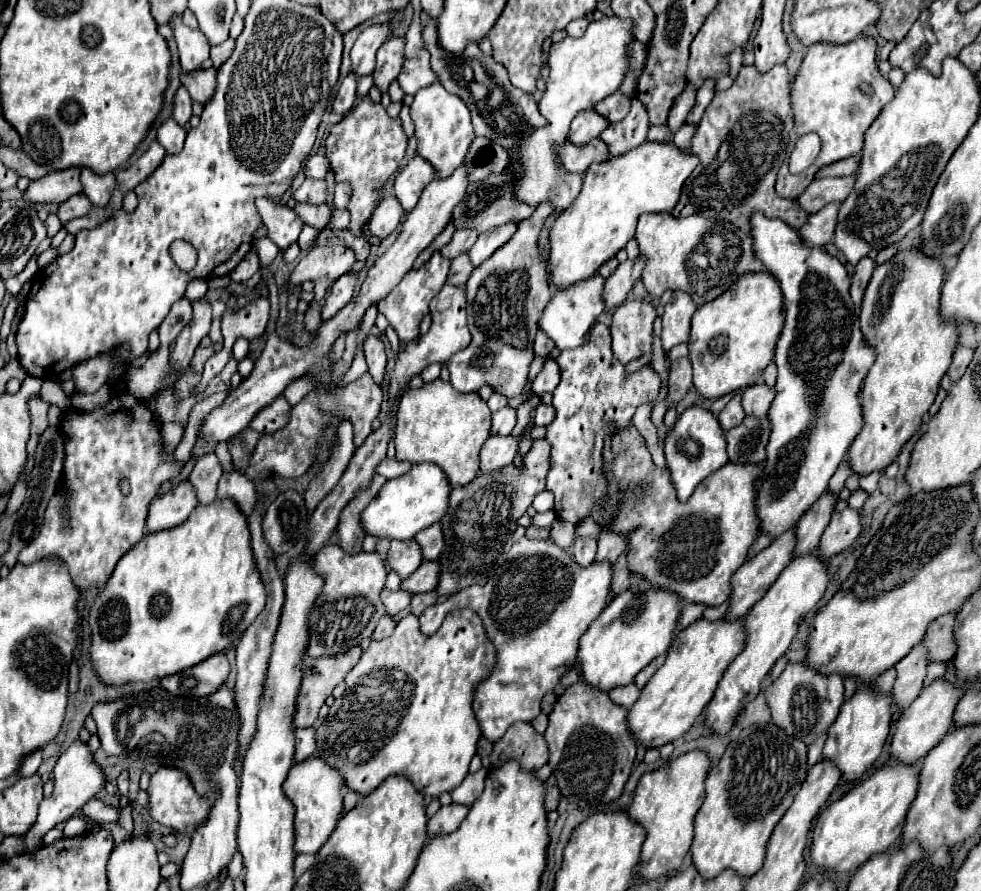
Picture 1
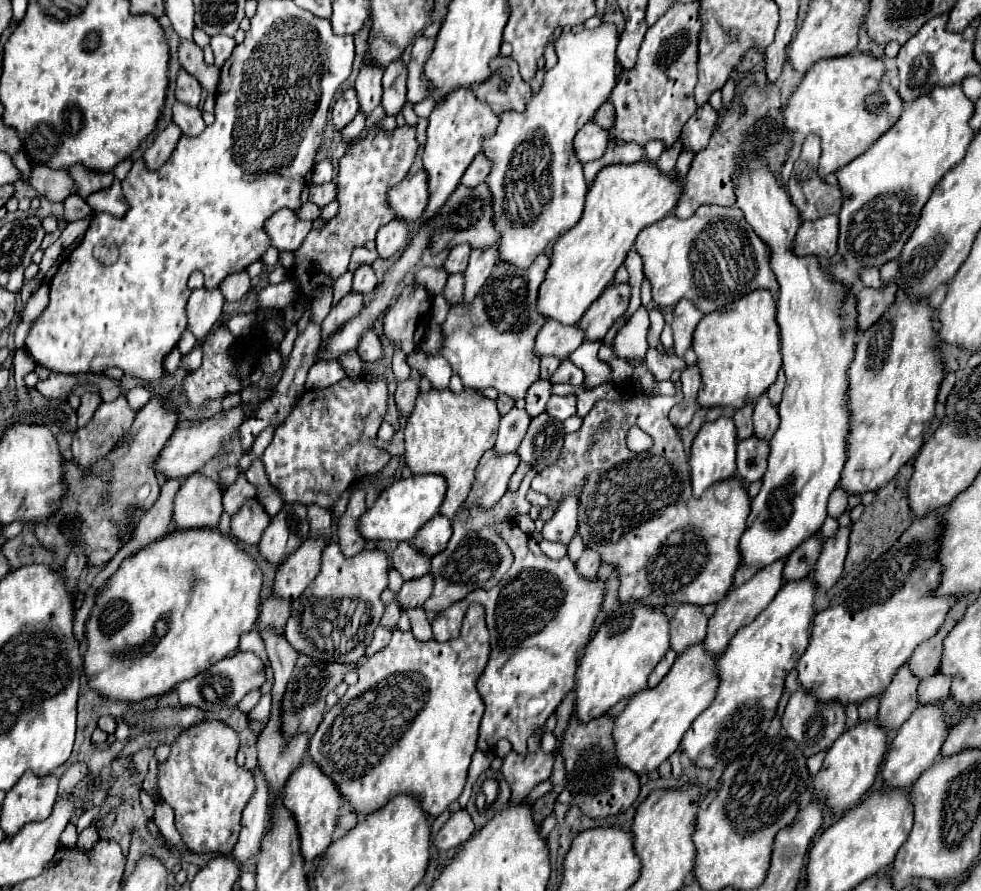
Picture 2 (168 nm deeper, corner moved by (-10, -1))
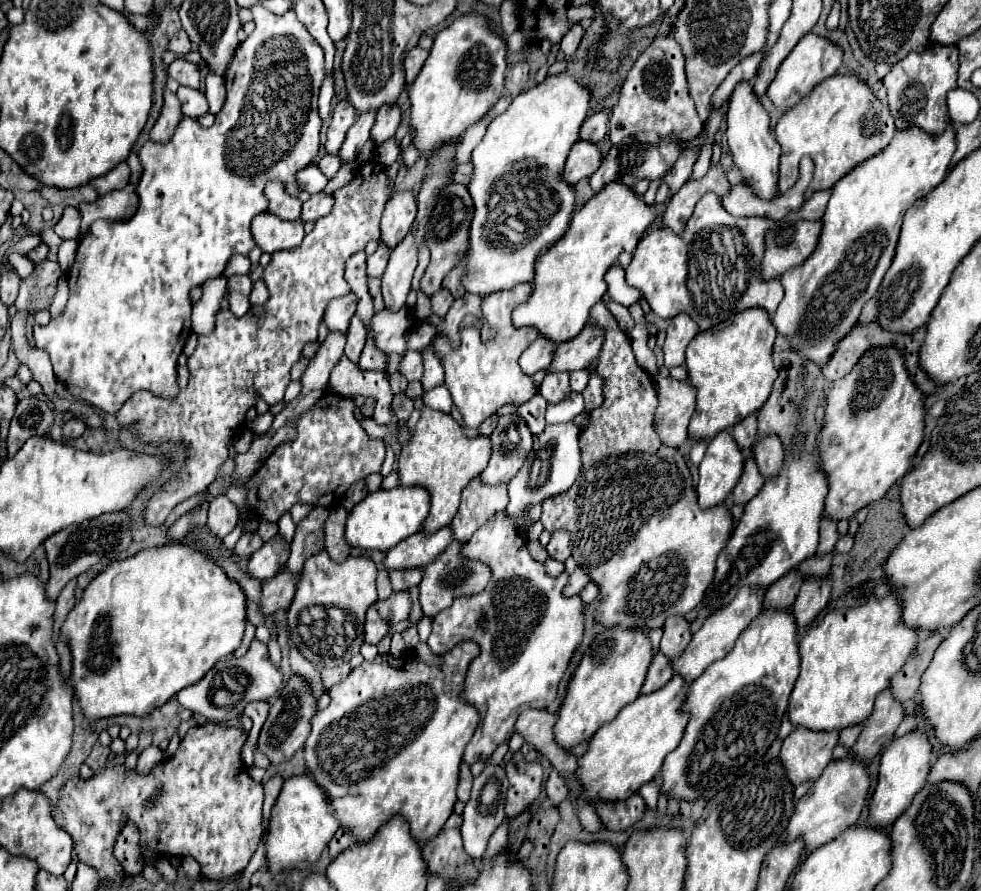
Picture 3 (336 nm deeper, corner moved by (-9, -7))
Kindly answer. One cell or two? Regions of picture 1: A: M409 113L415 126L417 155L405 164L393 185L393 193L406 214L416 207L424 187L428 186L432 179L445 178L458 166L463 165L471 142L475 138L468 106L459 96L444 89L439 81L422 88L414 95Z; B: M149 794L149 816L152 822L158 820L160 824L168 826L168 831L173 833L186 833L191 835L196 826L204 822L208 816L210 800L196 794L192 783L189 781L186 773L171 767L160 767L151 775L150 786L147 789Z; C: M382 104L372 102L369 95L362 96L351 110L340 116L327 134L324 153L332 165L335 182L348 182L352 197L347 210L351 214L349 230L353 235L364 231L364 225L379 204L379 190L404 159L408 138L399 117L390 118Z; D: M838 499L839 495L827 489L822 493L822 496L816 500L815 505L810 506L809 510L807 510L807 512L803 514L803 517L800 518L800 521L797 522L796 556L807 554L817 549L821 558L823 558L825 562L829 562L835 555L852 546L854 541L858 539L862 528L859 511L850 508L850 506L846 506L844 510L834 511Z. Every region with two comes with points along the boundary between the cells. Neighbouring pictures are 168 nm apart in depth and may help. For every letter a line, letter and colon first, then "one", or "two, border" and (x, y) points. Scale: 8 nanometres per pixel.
A: two, border (417, 155), (421, 155), (431, 165), (437, 176)
B: one
C: one
D: two, border (834, 511), (820, 535), (817, 548)

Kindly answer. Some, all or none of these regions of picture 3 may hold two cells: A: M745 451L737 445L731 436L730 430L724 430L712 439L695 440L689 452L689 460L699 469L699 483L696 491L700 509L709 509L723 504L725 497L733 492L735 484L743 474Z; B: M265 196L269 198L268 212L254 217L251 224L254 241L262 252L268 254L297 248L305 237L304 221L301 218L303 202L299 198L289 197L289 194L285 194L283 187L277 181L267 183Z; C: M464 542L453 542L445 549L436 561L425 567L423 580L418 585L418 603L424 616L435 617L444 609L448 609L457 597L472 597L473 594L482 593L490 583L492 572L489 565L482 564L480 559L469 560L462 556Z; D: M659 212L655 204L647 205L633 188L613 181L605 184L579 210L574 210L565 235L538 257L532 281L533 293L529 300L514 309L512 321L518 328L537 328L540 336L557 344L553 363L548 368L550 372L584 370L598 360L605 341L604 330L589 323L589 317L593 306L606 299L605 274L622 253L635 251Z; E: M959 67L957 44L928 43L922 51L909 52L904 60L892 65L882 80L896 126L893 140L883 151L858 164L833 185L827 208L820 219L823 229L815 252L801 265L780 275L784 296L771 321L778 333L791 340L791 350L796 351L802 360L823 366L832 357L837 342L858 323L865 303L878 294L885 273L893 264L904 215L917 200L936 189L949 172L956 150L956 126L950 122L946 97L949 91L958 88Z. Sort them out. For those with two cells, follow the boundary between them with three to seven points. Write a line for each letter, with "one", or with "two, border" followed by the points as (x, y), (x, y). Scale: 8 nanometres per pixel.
A: two, border (707, 440), (706, 449), (698, 463), (698, 467)
B: two, border (268, 212), (284, 220), (301, 220)
C: one
D: two, border (588, 321), (575, 336), (557, 344)
E: two, border (949, 121), (943, 131), (938, 134), (931, 134), (915, 126), (896, 128)

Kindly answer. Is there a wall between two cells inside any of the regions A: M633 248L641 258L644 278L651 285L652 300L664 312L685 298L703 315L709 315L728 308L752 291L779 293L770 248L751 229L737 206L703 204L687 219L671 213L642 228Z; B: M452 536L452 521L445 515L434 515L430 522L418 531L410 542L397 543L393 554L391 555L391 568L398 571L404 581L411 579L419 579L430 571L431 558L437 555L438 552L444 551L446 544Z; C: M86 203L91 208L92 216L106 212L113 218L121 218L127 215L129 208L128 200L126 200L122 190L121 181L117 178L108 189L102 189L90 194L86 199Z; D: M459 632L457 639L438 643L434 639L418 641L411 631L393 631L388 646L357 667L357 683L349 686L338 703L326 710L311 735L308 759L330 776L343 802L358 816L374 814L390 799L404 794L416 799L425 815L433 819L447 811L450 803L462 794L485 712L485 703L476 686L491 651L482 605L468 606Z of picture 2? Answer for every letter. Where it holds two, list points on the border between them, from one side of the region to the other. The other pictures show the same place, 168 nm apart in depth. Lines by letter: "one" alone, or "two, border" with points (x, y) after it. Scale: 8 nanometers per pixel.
A: one
B: two, border (409, 542), (410, 545), (430, 558)
C: one
D: one

